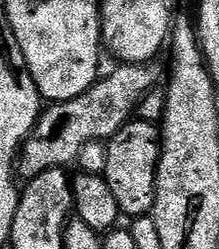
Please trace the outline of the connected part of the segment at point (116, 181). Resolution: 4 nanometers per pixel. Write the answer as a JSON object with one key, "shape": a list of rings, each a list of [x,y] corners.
{"shape":[[[140,119],[128,121],[117,135],[106,142],[105,171],[101,174],[117,199],[117,207],[124,218],[148,216],[155,207],[155,176],[159,166],[161,129],[158,124]]]}

